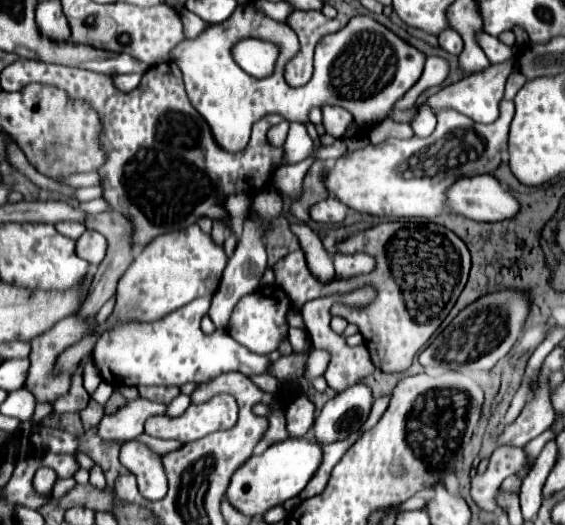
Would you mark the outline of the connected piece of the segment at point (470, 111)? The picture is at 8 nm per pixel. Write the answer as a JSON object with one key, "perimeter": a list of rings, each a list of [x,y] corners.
{"perimeter":[[[505,61],[501,65],[491,65],[487,71],[483,73],[477,73],[477,75],[469,75],[453,85],[447,85],[443,87],[441,91],[433,93],[427,97],[427,103],[431,105],[433,111],[437,109],[443,109],[443,107],[453,107],[457,109],[459,113],[471,117],[475,123],[493,123],[497,117],[499,117],[499,101],[503,97],[503,87],[505,87],[505,81],[509,77],[509,73],[517,71],[515,67],[515,61]]]}

